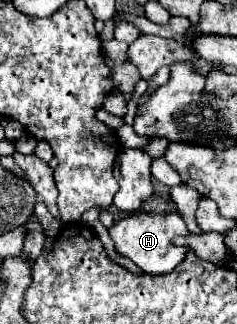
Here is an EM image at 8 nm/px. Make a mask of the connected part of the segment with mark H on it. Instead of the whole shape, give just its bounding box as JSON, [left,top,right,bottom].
[108,215,188,275]

